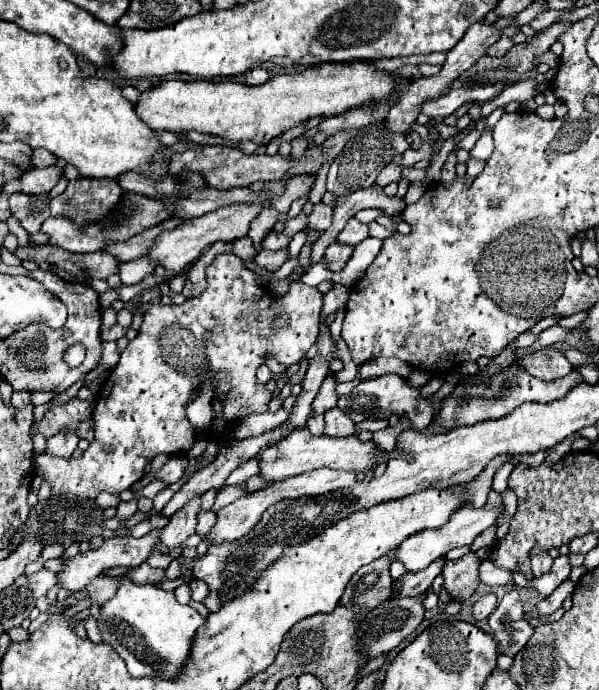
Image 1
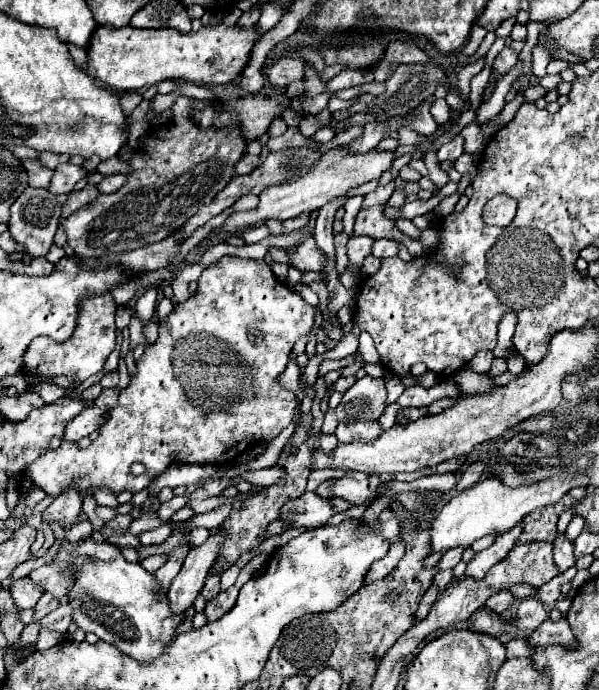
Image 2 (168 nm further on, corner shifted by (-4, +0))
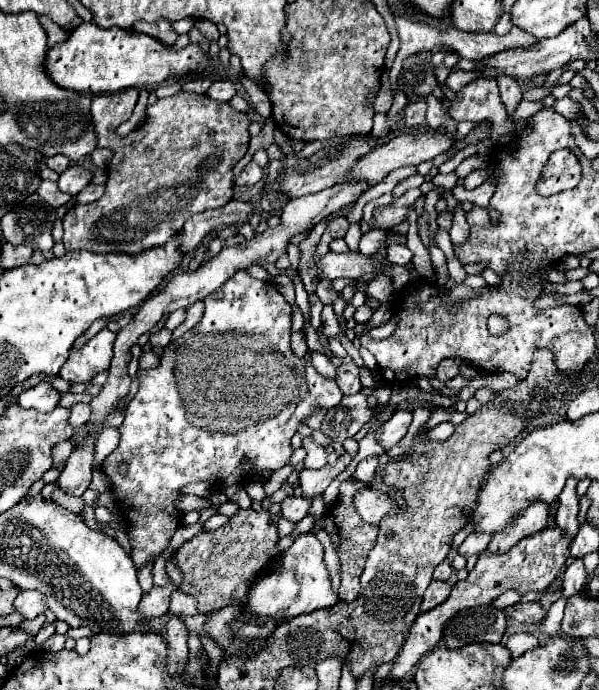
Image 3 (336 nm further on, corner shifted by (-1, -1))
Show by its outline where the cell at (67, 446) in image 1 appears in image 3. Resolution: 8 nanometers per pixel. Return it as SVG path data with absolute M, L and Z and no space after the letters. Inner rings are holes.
M75 404L75 406L71 406L69 424L71 424L73 428L81 428L81 426L87 424L89 416L91 416L91 406L89 406L89 404Z

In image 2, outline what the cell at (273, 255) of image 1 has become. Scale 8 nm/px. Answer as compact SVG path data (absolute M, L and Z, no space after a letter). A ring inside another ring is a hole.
M314 237L300 243L296 253L292 253L288 257L294 263L294 267L298 267L300 271L324 271L322 263L326 263L326 255L322 255L322 251L318 251Z

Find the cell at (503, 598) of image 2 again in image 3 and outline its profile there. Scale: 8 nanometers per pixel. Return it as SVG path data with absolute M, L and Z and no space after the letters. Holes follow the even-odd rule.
M527 602L527 604L513 604L503 608L503 614L513 618L513 620L523 620L523 622L541 622L543 616L547 614L547 610L541 608L539 602Z

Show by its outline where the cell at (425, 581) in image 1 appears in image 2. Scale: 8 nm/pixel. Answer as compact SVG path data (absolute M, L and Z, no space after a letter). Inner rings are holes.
M454 547L454 549L448 549L446 555L440 559L438 567L440 567L440 569L454 569L454 567L462 561L464 549L466 549L466 547Z

